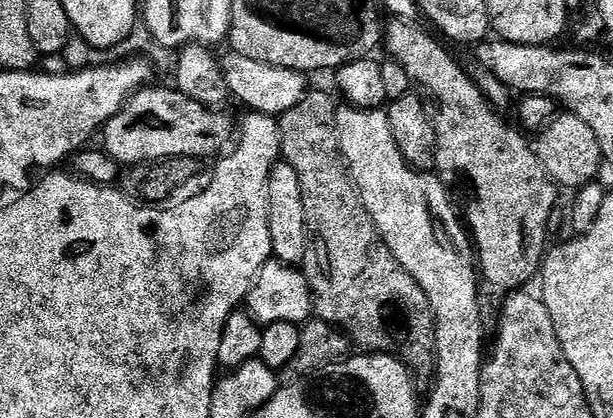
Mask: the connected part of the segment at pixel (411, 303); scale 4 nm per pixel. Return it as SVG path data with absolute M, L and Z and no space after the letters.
M312 89L303 97L301 104L297 104L297 108L289 108L289 112L279 118L282 161L288 162L293 172L297 172L297 180L301 180L301 204L305 204L309 239L301 269L311 289L314 317L339 327L360 351L392 354L395 358L402 358L412 371L430 371L436 365L433 308L417 280L413 280L413 276L397 264L355 191L355 184L339 152L336 109L337 102L325 91Z

